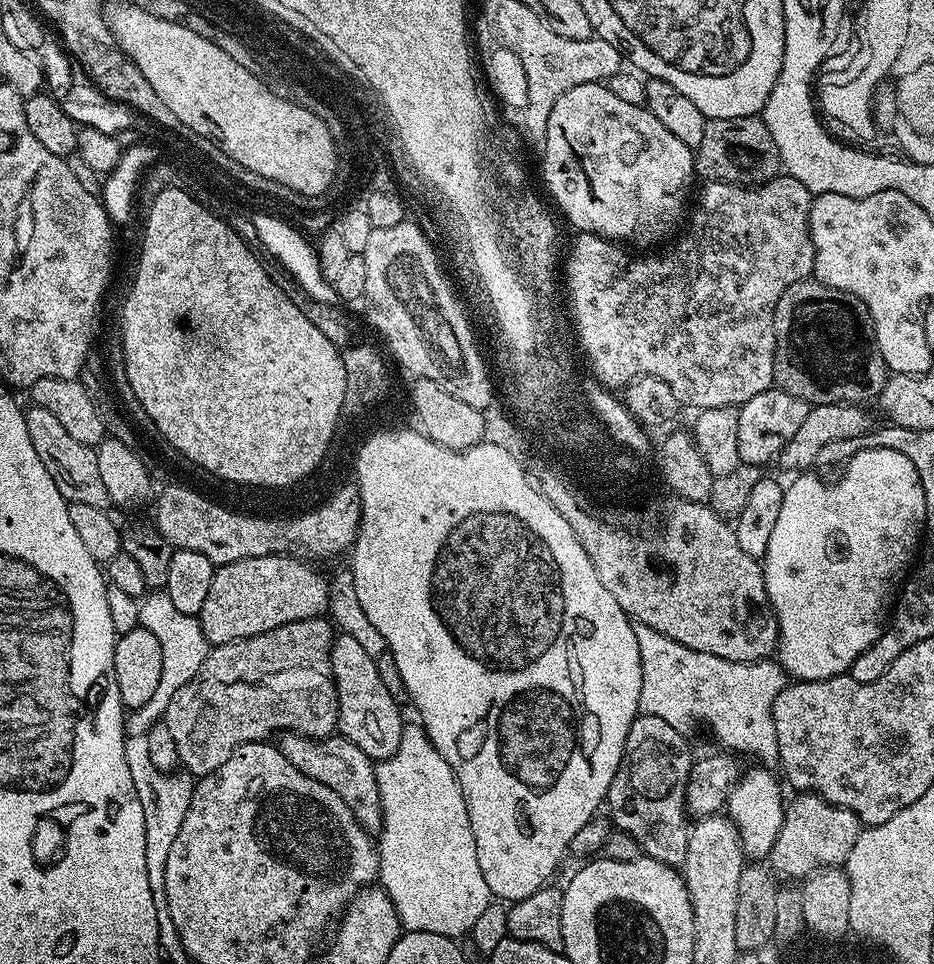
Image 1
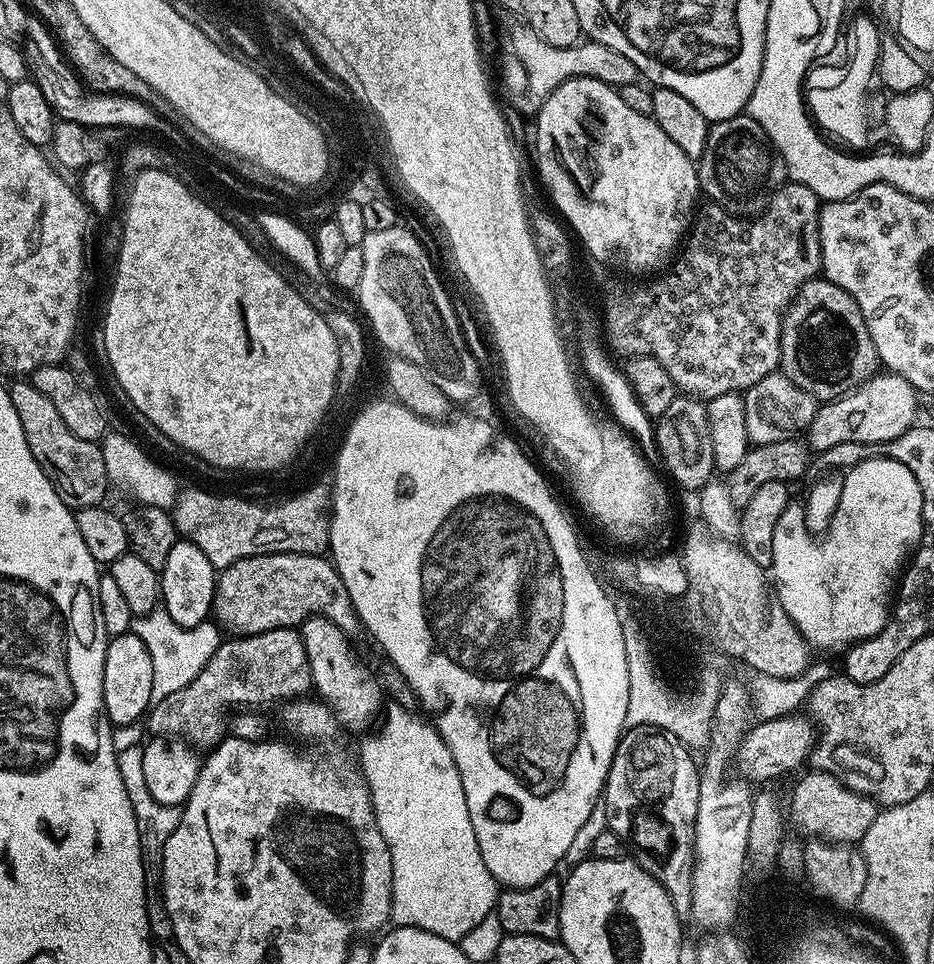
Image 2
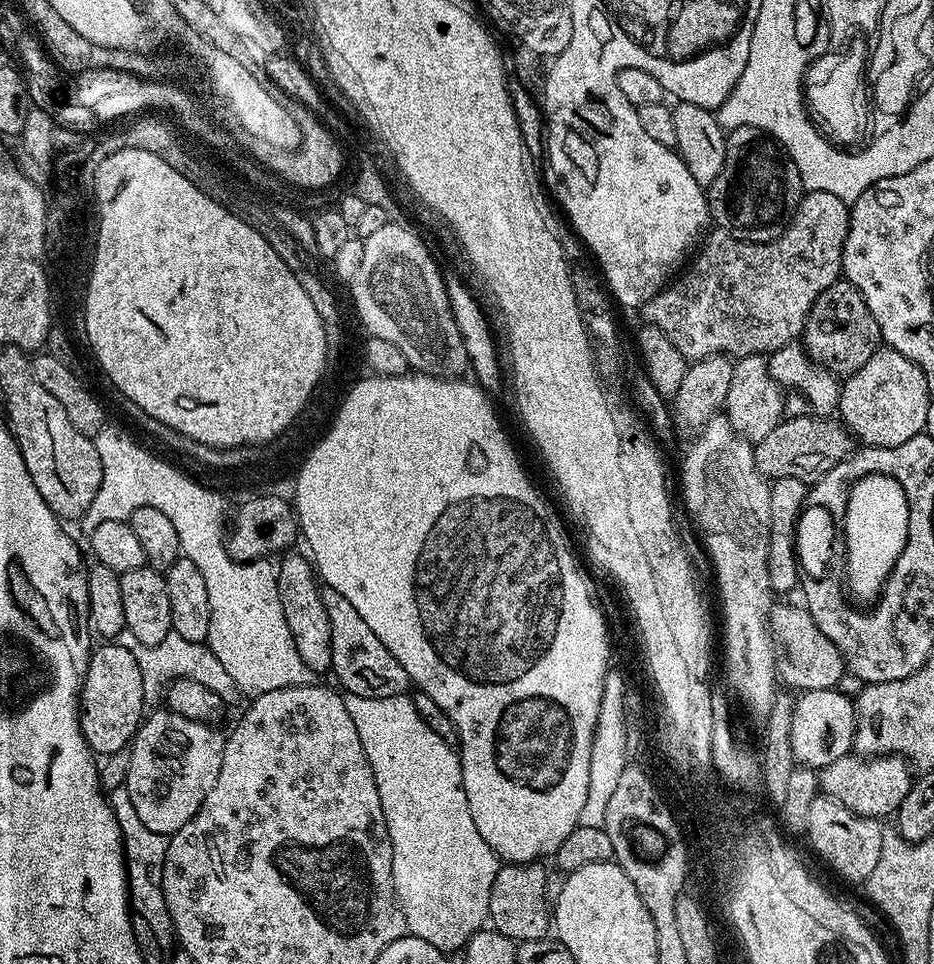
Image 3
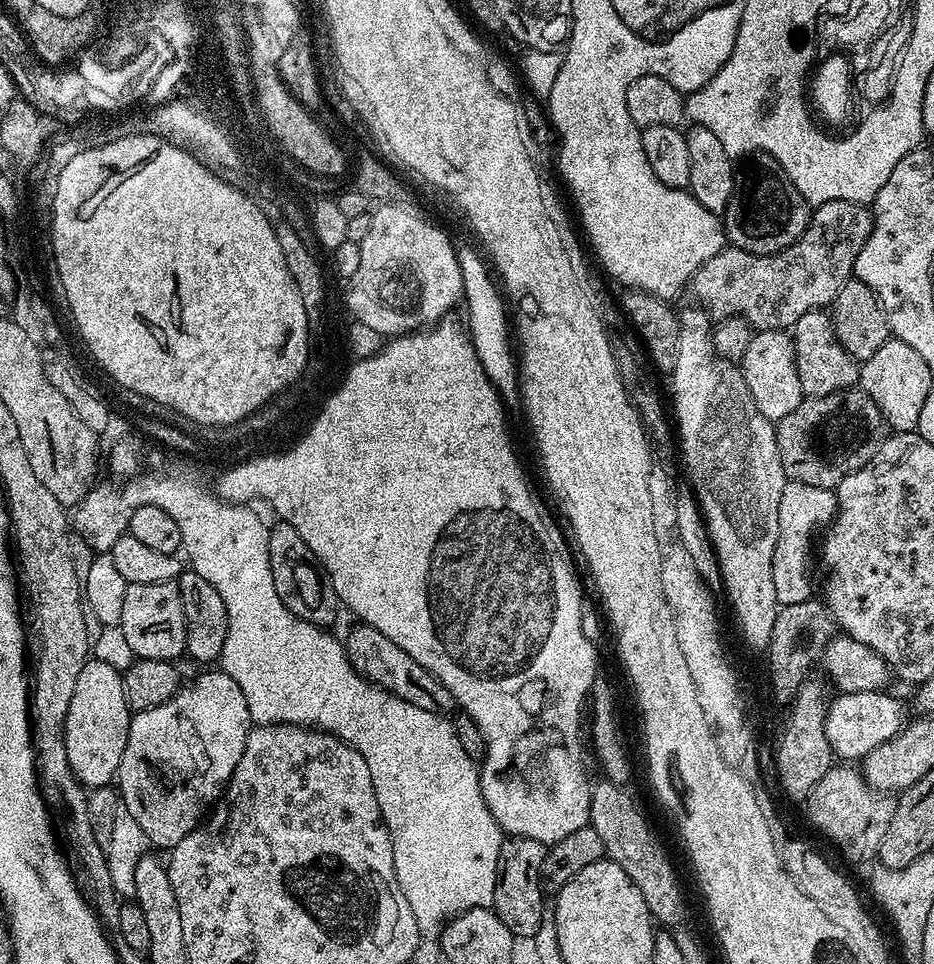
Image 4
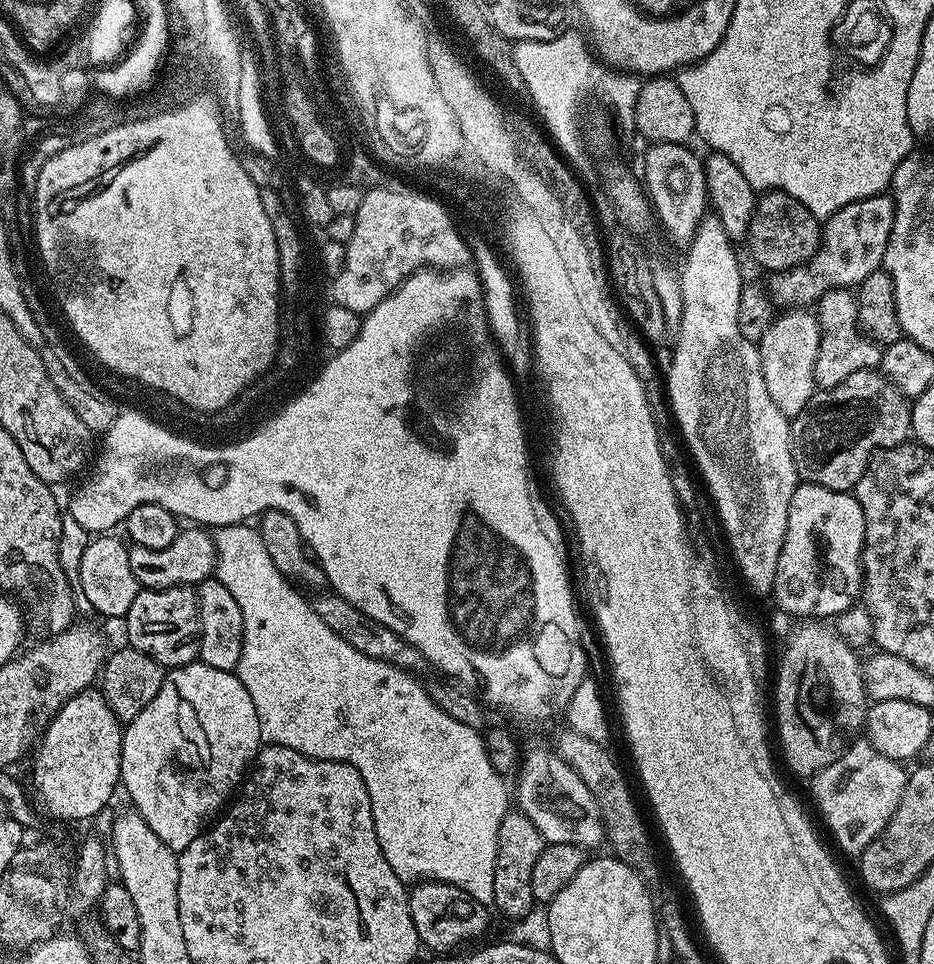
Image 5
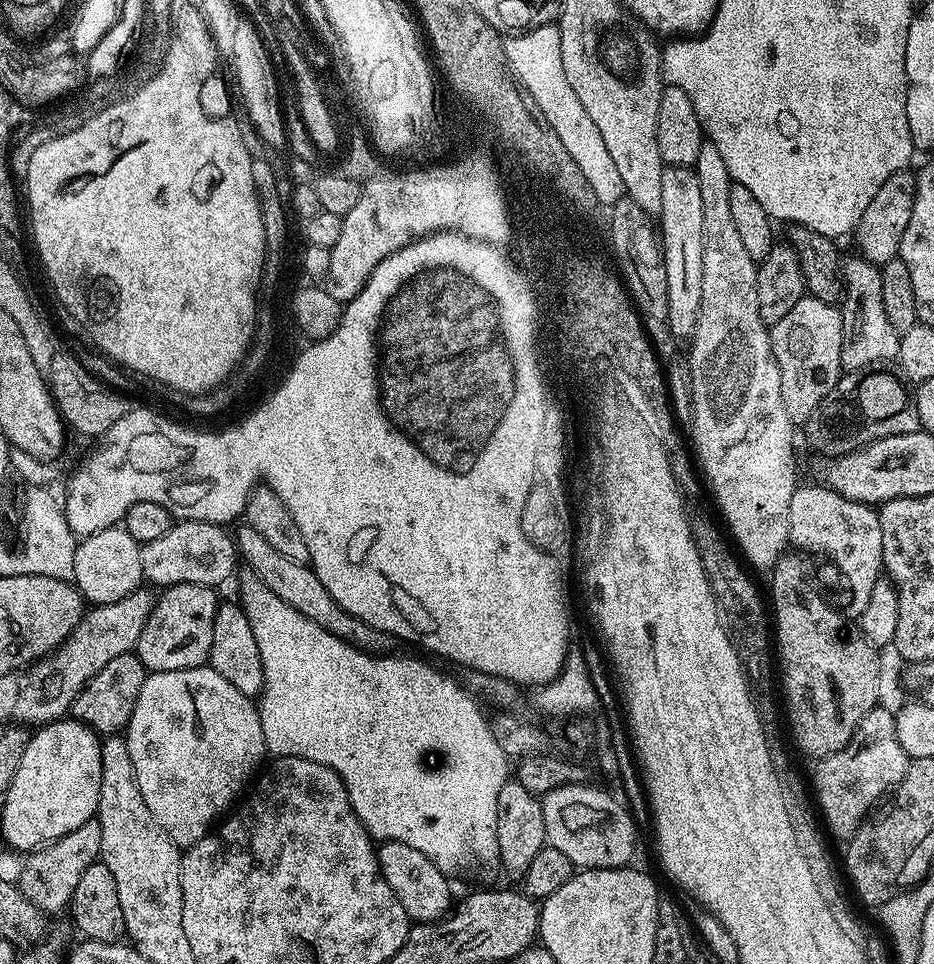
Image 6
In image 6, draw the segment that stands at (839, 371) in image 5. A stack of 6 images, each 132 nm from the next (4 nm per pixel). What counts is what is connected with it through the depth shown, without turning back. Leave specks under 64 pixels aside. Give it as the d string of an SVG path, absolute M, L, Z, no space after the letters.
M859 254L845 259L842 264L844 295L842 315L844 318L844 349L842 369L853 372L871 364L882 364L896 360L900 345L900 331L886 318L882 304L882 271Z

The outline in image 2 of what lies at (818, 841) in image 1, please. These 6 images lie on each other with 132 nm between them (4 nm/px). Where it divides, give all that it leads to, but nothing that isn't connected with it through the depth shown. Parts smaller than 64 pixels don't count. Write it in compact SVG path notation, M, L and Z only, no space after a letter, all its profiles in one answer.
M819 770L805 771L800 781L792 788L792 816L804 824L808 834L817 834L833 842L855 845L863 841L866 830L874 822L878 805L871 796L864 796L847 788L834 774Z

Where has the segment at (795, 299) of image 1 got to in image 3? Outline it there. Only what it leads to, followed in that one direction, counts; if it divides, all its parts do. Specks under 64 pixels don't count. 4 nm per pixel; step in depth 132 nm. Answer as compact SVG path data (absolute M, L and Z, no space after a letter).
M841 278L818 294L804 323L802 343L815 364L830 370L838 378L847 378L870 362L870 354L881 347L882 341L878 322L874 322L874 314L870 314L870 306L866 306L862 294L858 294L849 280Z

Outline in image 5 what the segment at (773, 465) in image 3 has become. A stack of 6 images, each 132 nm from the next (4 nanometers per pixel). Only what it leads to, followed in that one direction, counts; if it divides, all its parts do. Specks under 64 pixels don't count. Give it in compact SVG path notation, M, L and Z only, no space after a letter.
M863 368L858 370L858 374L850 374L850 378L845 378L843 382L838 382L838 386L833 388L825 388L817 391L812 397L812 401L800 411L791 421L792 425L792 457L794 458L794 466L796 467L797 477L803 483L817 484L818 486L826 486L830 490L838 490L839 492L852 492L856 487L856 483L862 478L862 474L868 469L868 461L872 459L876 453L881 452L883 448L893 448L899 444L905 443L912 435L912 405L909 397L903 396L894 385L892 385L888 377L883 371Z

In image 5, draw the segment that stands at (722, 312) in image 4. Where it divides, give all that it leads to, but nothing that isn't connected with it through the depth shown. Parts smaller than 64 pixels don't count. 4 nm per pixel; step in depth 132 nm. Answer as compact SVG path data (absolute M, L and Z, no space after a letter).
M881 194L850 202L827 217L820 233L820 249L808 259L807 264L775 273L769 279L772 281L766 284L766 288L772 303L784 310L800 310L815 305L830 290L855 289L863 280L870 278L870 274L881 271L886 242L890 242L890 230L894 226L895 209L891 195Z

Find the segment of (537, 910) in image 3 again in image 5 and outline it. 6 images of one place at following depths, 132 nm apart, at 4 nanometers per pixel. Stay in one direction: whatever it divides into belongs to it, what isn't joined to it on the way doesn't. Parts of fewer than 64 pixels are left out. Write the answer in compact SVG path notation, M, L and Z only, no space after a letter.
M509 810L498 826L498 850L494 862L494 898L492 904L508 920L520 920L532 912L537 903L530 890L530 878L534 875L534 862L542 854L546 841L538 834L538 826L519 810Z

